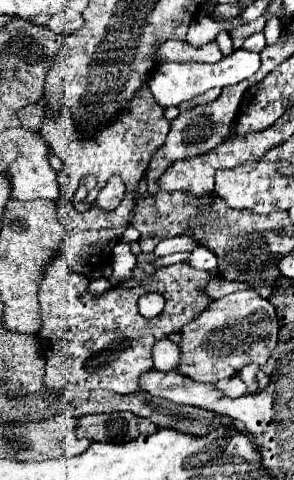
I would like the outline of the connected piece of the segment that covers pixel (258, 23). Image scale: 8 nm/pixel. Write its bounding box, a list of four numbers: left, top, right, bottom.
[229,16,265,50]

